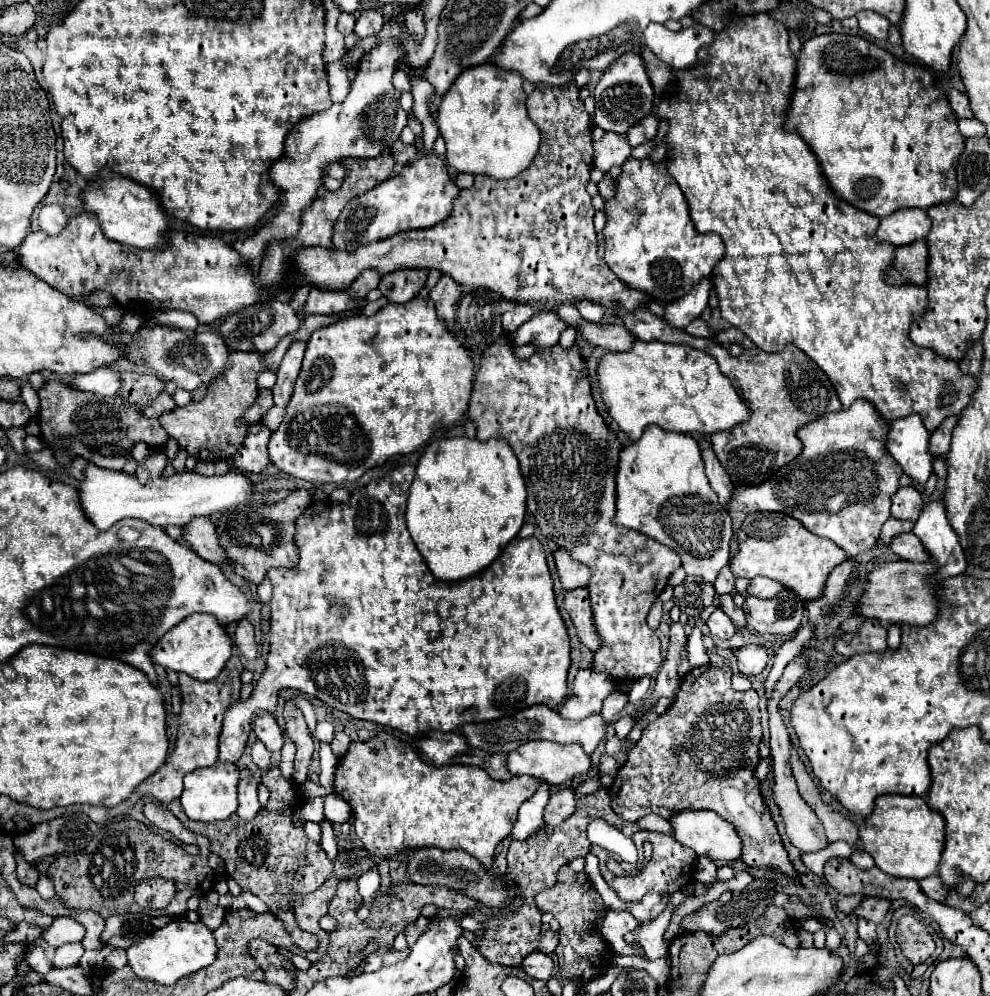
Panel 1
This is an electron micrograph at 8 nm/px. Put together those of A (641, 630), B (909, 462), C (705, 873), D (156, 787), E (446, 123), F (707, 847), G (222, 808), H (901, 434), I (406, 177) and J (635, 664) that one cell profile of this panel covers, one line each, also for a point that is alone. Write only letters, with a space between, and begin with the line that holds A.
A J
B H
C
D
E
F
G
I

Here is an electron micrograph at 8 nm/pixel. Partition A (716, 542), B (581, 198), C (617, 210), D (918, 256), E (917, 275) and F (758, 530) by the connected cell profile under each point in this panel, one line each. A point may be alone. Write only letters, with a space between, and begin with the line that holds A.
A
B
C
D E
F

